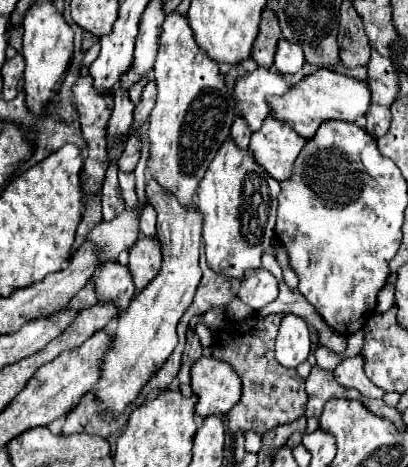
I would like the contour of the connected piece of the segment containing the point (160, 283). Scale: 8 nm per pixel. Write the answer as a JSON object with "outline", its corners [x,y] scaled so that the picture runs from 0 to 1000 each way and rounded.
{"outline":[[[380,385],[360,390],[360,424],[385,450],[385,514],[395,518],[400,565],[365,617],[341,625],[316,660],[297,668],[287,707],[277,715],[277,745],[267,745],[267,762],[257,762],[257,779],[248,779],[248,814],[238,818],[238,831],[228,831],[243,878],[267,882],[277,895],[297,891],[301,878],[336,857],[346,831],[419,762],[424,745],[434,741],[434,690],[473,647],[483,608],[493,600],[493,458],[478,445],[453,450],[444,437],[434,437],[434,424],[414,407],[390,403]]]}

